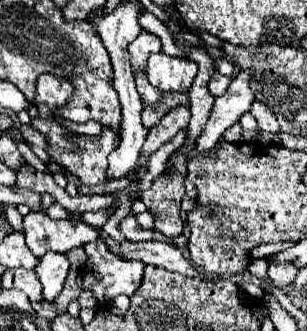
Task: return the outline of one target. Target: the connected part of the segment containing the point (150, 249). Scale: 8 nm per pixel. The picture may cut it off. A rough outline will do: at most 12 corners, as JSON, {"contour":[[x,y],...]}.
{"contour":[[99,228],[99,240],[127,260],[185,276],[199,274],[169,242],[115,242]]}

